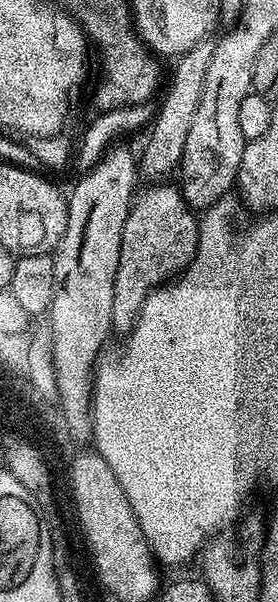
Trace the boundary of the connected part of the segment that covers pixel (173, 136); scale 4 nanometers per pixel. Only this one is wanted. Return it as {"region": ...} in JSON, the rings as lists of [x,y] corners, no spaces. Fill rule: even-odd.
{"region":[[[206,38],[191,50],[176,57],[173,77],[168,77],[167,87],[159,100],[156,116],[148,129],[149,137],[145,140],[141,152],[139,148],[139,172],[146,181],[161,182],[178,171],[181,167],[183,150],[187,146],[187,133],[191,130],[191,122],[195,119],[195,110],[199,110],[199,98],[203,94],[203,82],[207,78],[207,66],[211,66],[214,41]],[[169,84],[169,89],[168,88]],[[153,128],[153,129],[152,129]]]}

